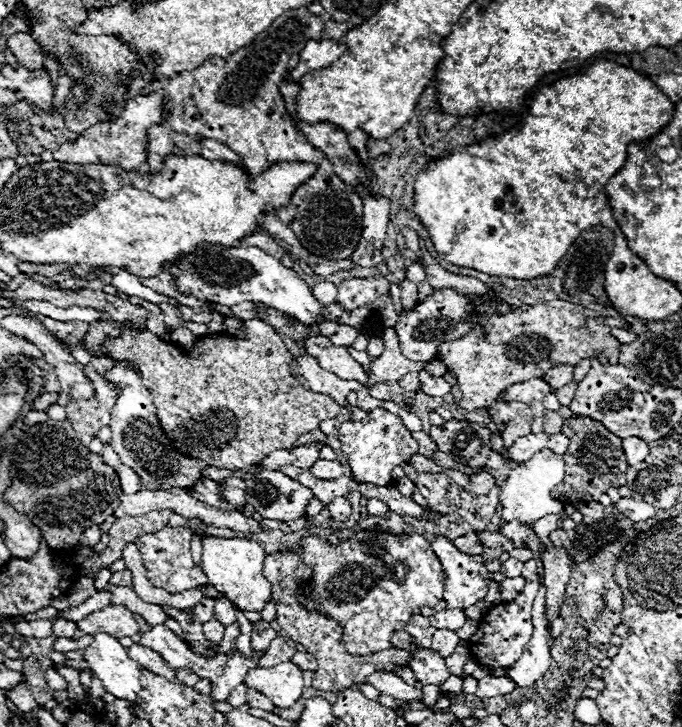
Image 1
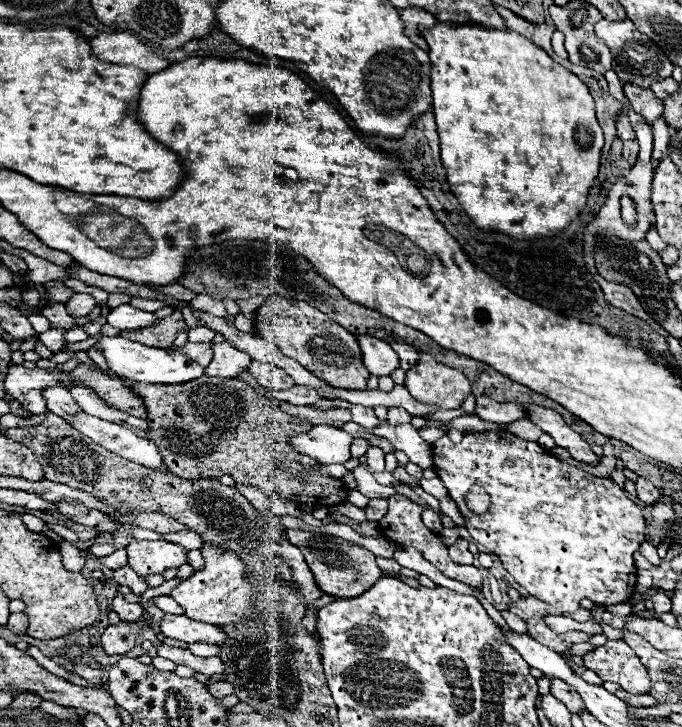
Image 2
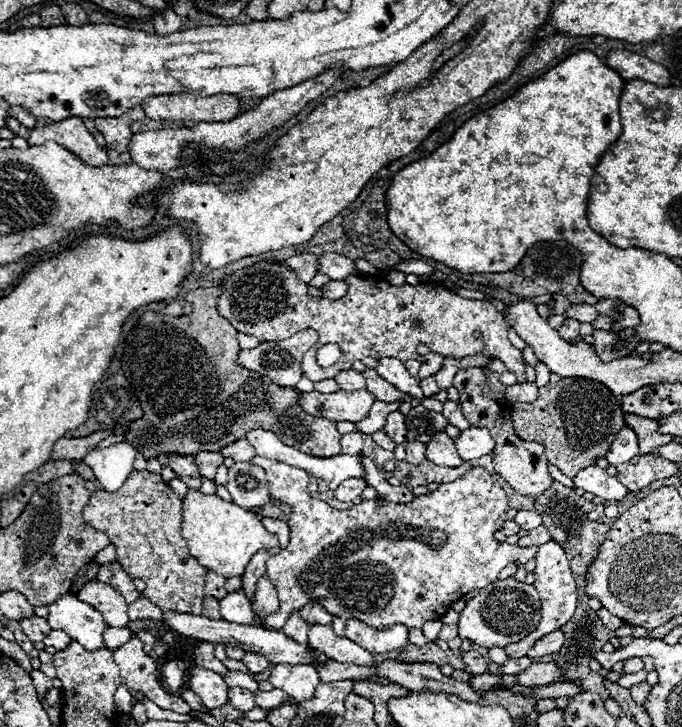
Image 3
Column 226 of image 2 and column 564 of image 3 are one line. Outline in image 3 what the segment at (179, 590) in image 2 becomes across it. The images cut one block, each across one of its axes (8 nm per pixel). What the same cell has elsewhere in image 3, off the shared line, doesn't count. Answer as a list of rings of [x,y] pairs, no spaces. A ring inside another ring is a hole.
[[[546,542],[542,546],[538,546],[538,552],[536,552],[536,570],[534,570],[534,588],[538,590],[540,594],[540,612],[542,612],[542,618],[540,618],[540,624],[536,626],[534,632],[530,632],[524,640],[516,642],[516,644],[508,644],[504,646],[508,658],[522,658],[526,656],[528,648],[532,648],[532,644],[536,644],[536,640],[540,640],[540,636],[546,636],[548,632],[554,632],[554,630],[560,630],[574,614],[576,610],[576,584],[574,584],[574,578],[572,578],[572,570],[570,570],[570,562],[566,558],[566,552],[560,544],[556,542]]]

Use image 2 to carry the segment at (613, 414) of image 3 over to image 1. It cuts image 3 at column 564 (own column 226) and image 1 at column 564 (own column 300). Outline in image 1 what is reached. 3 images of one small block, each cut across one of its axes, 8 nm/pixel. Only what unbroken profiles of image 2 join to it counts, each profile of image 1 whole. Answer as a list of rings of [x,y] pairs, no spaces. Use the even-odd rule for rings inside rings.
[[[572,416],[564,420],[562,432],[572,440],[568,452],[564,454],[566,464],[566,476],[564,482],[554,488],[554,498],[562,502],[598,502],[602,494],[608,492],[608,488],[620,488],[626,484],[626,470],[628,462],[620,446],[620,438],[612,436],[602,424],[596,424],[596,420],[586,420]]]

